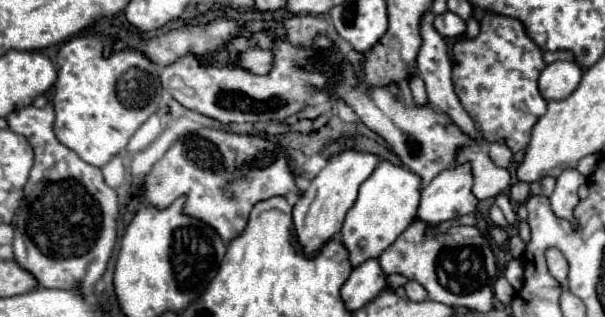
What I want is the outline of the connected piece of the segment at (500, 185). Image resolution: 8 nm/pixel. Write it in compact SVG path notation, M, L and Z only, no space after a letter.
M460 148L460 152L456 152L456 160L452 162L452 168L466 164L466 162L470 164L472 176L474 176L472 194L478 200L494 198L510 186L508 170L496 168L496 164L490 162L490 156L486 150L482 150L482 148Z

